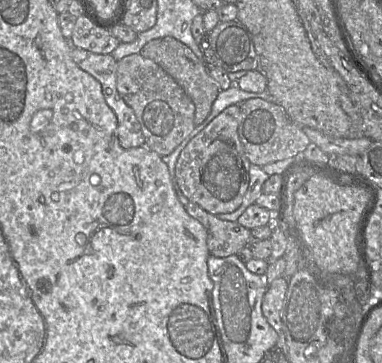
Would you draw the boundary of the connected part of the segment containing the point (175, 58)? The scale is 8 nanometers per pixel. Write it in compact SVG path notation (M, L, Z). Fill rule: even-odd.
M170 36L148 41L139 54L153 60L183 88L195 105L195 126L201 125L209 116L212 105L221 91L216 81L210 77L207 67L187 45Z

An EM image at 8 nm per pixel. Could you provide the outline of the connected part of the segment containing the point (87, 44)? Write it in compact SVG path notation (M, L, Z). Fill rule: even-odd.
M84 15L76 18L69 42L72 47L95 54L110 54L120 44L111 32L100 29Z

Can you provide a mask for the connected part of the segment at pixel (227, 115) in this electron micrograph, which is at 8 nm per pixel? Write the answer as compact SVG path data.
M231 105L189 141L176 162L174 181L181 192L214 215L235 211L249 185L251 163L239 138L238 126L239 105Z

